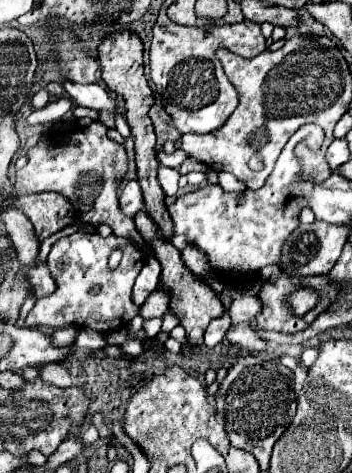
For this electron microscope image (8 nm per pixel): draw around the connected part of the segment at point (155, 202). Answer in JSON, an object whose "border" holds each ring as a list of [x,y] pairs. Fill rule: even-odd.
{"border":[[[117,33],[105,39],[99,45],[99,63],[103,69],[103,81],[105,85],[115,91],[119,97],[125,101],[125,119],[131,127],[131,135],[135,139],[135,165],[137,165],[137,179],[143,189],[143,199],[145,199],[145,209],[151,215],[151,219],[159,225],[159,231],[165,237],[171,237],[171,221],[167,221],[167,207],[163,203],[165,193],[159,187],[157,181],[157,169],[159,169],[159,159],[157,159],[157,149],[155,149],[155,131],[153,123],[147,117],[151,105],[153,105],[153,91],[147,85],[147,79],[143,75],[143,43],[135,33]]]}

